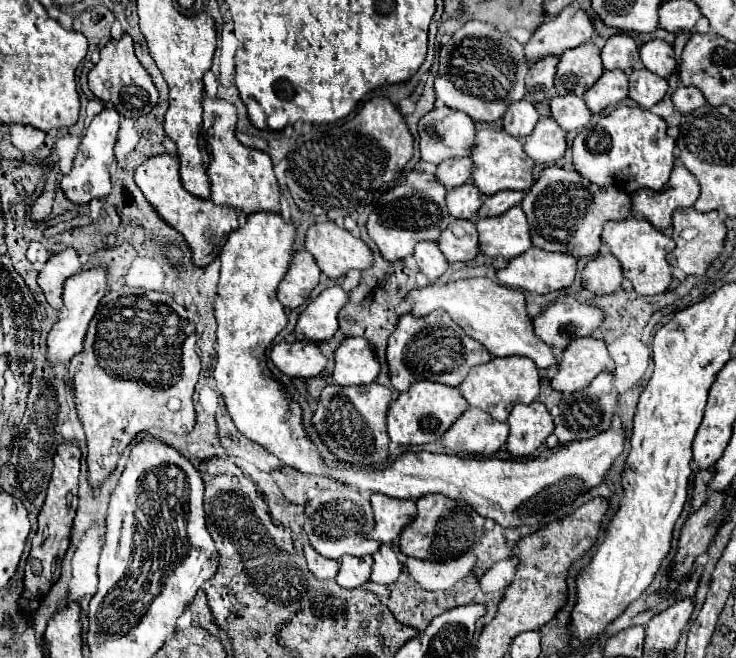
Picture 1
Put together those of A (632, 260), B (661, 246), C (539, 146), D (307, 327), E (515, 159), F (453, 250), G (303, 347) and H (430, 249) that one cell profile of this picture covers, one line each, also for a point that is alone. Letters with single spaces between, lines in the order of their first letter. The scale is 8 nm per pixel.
A B
C
D
E
F
G
H

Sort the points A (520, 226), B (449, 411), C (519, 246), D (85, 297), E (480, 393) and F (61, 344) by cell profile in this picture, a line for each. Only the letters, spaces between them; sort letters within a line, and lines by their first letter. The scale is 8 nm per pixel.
A C
B
D F
E

